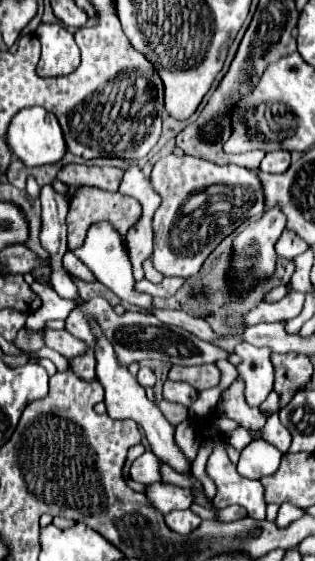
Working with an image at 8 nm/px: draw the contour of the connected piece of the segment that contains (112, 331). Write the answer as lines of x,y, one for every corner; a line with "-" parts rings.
91,297
89,301
85,301
83,305
75,307
69,317
65,319
65,329
81,339
85,345
87,345
87,351
83,355
77,355
77,357
71,357
69,361
69,367
71,371
85,379
85,381
93,381
97,379
97,373
95,373
95,335
91,331
91,325
87,319
95,319
99,329
103,331
103,335
107,337
107,341
111,341
113,349
115,349
115,355
117,355
117,361
121,363
121,367
129,367
131,363
135,361
143,361
143,359
157,359
157,361
169,361
173,365
201,365
201,363
215,363
217,359
227,359
227,353
219,347
215,347
213,343
209,341
203,341
199,337
195,337
193,333
181,329
181,327
175,327
175,325
167,325
167,323
161,323
153,313
149,311
127,311
123,315
117,315
113,311
113,307
103,299
103,297

